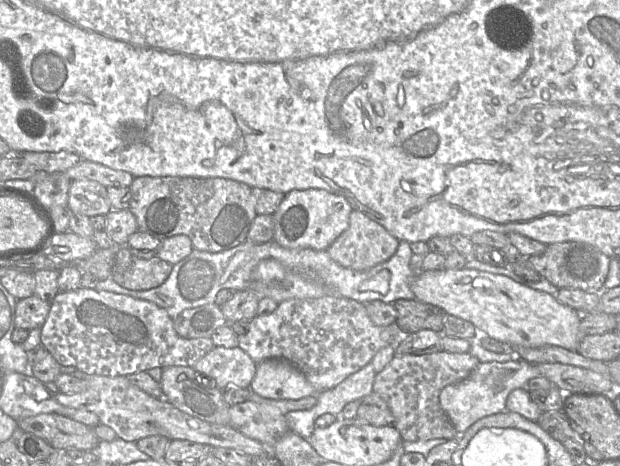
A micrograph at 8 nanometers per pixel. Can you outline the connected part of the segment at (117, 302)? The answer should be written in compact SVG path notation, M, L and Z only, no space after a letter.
M84 287L60 291L52 300L49 314L41 327L41 346L62 366L74 366L86 374L104 376L127 376L156 367L194 367L215 347L210 337L186 339L178 335L168 312L153 302Z

